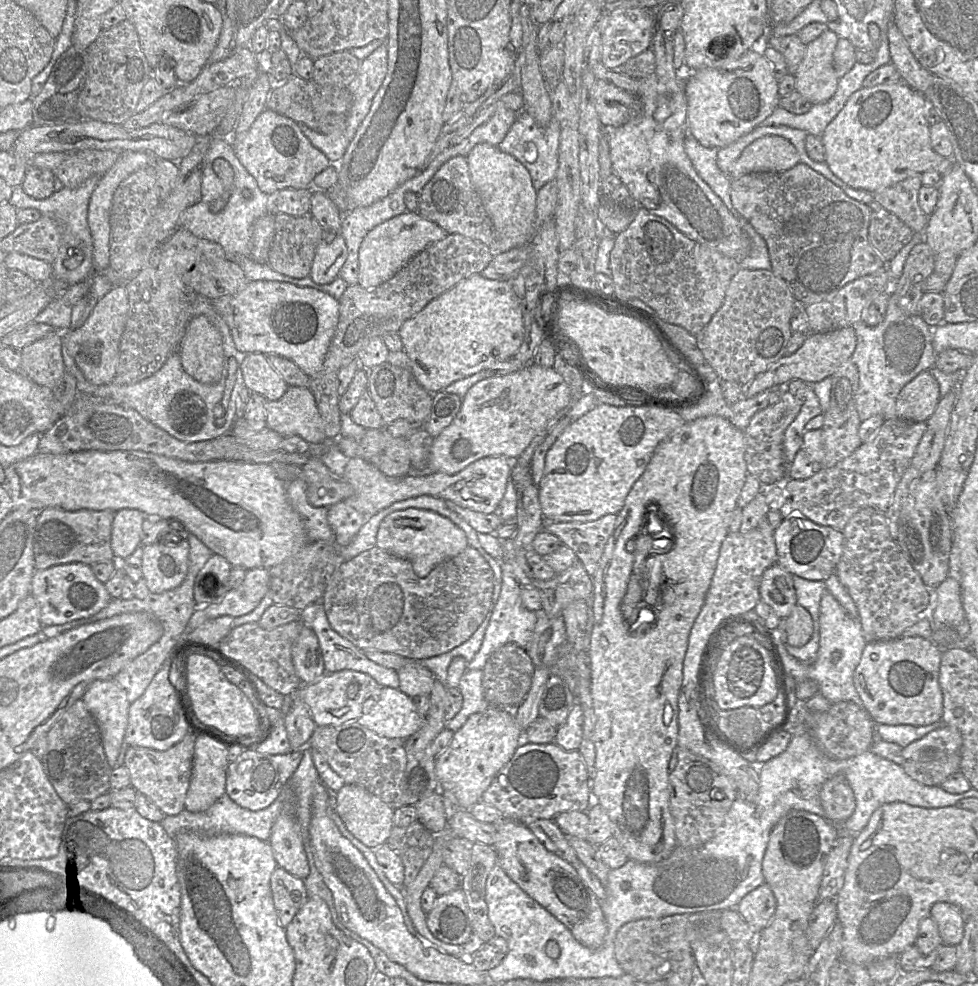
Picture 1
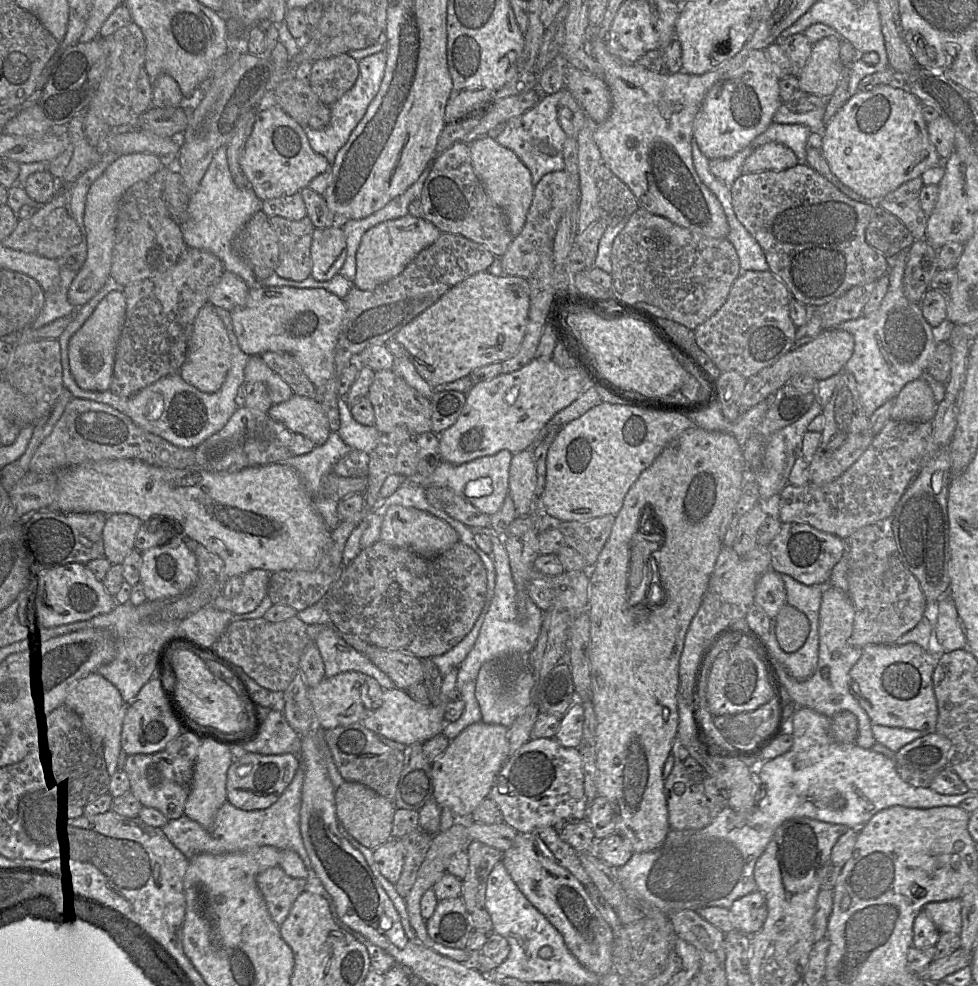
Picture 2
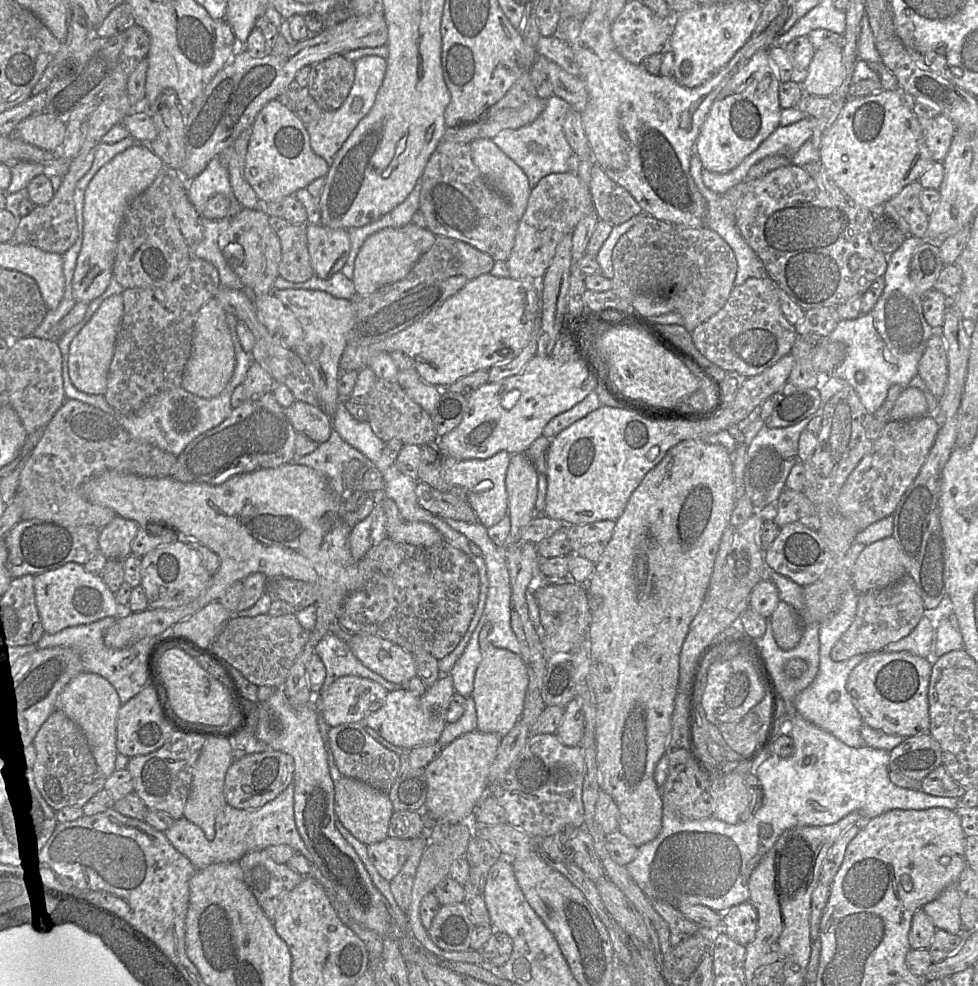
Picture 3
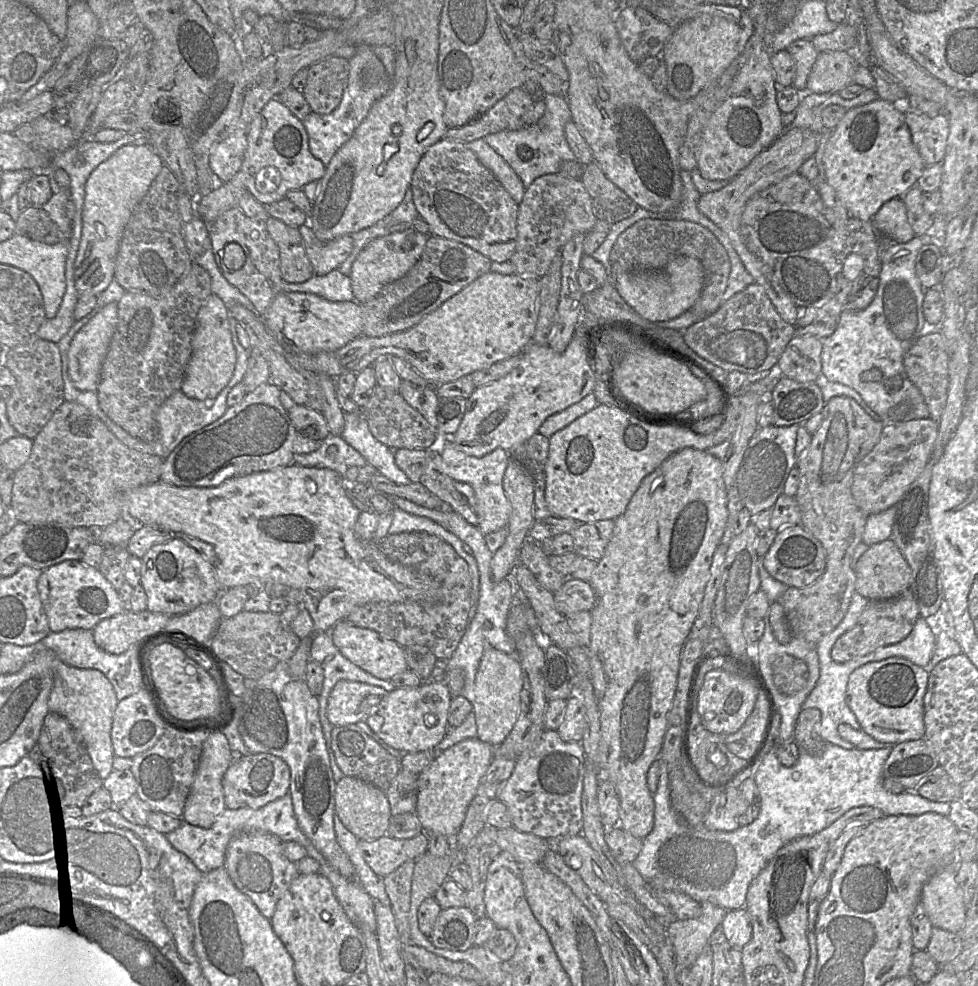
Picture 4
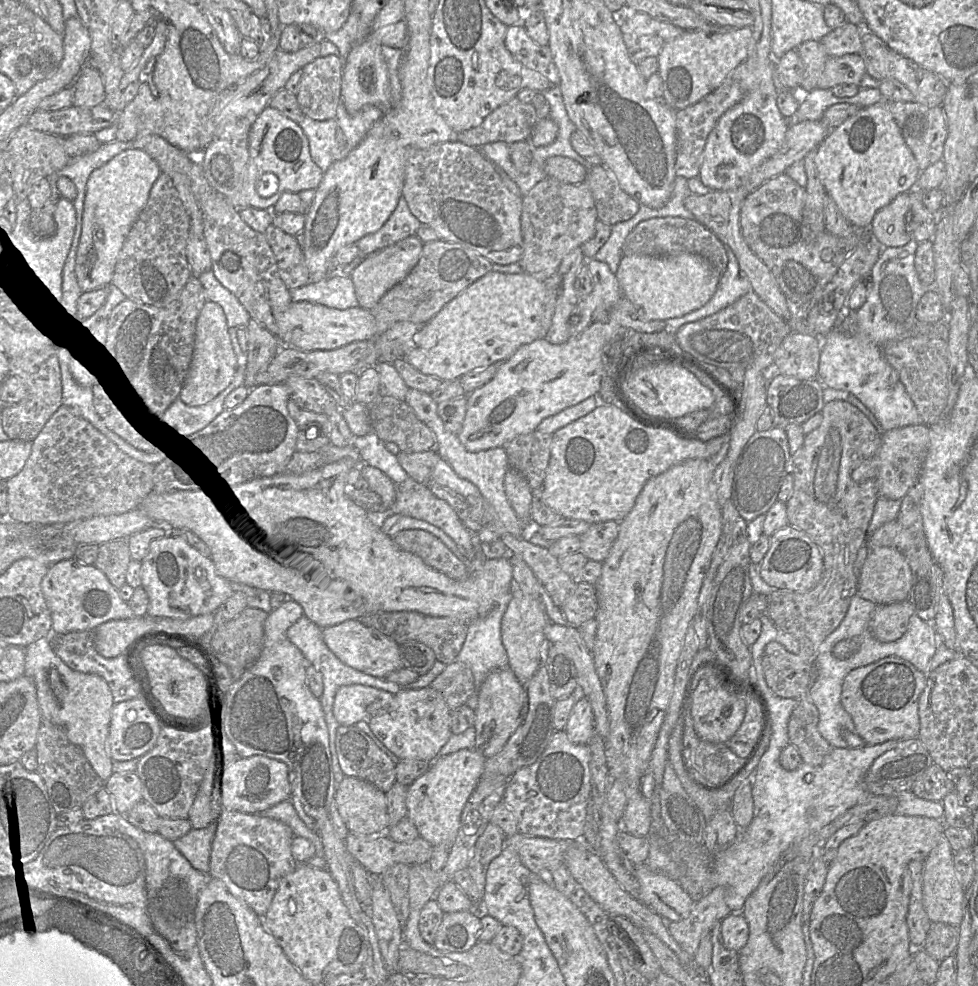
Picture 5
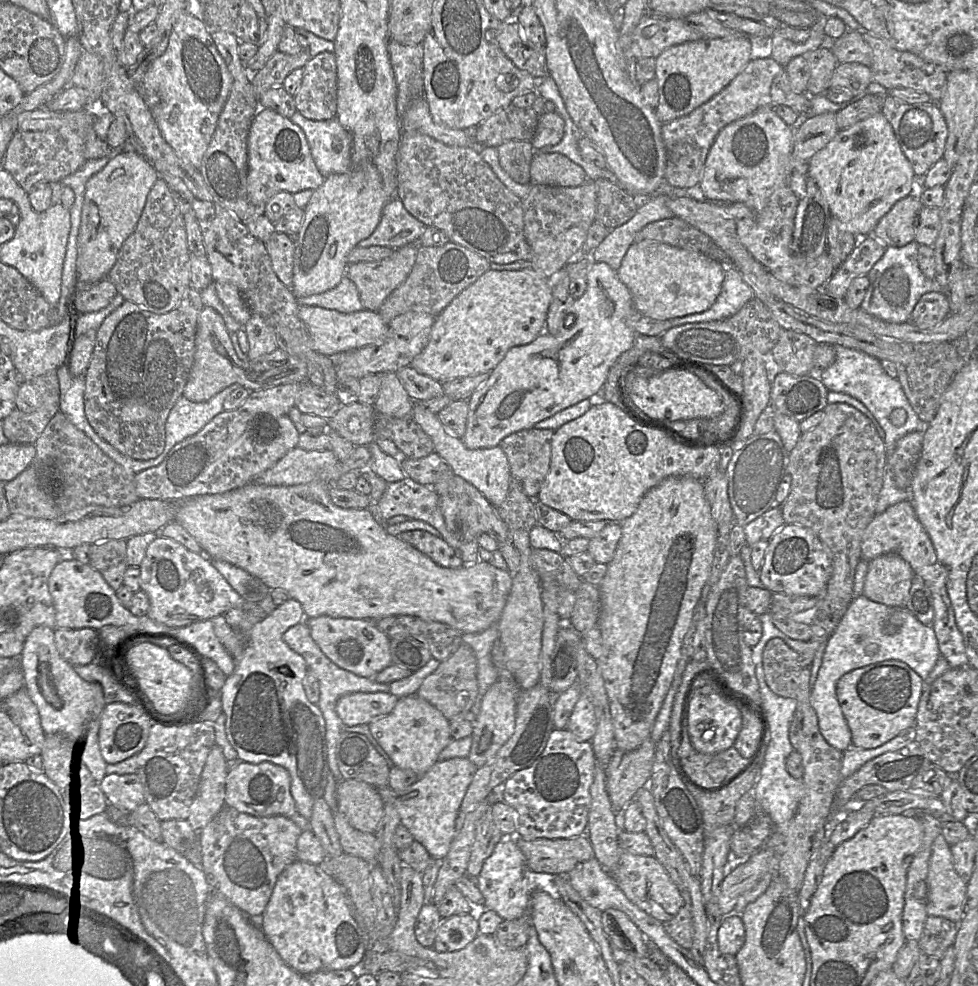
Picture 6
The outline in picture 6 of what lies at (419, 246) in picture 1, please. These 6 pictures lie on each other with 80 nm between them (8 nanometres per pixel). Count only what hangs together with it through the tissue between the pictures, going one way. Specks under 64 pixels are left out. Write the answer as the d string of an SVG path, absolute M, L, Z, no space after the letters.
M409 244L394 249L387 258L373 262L357 262L347 267L346 276L358 288L361 303L364 309L378 311L386 298L399 287L411 272L416 260L418 244Z

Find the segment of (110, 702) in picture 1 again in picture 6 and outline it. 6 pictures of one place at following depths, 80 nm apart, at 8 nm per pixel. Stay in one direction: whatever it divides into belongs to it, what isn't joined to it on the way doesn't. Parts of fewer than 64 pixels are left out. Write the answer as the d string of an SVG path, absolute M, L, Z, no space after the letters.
M37 626L26 636L20 655L24 689L36 705L45 735L62 734L80 750L91 766L96 781L107 775L107 763L101 756L99 730L101 713L106 706L102 686L83 680L59 655L54 643L54 628Z

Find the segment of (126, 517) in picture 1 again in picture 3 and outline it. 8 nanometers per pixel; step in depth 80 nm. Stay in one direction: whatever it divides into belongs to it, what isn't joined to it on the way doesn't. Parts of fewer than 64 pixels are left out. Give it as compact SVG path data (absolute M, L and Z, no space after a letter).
M118 515L100 529L99 551L107 560L124 560L131 553L131 544L139 525Z

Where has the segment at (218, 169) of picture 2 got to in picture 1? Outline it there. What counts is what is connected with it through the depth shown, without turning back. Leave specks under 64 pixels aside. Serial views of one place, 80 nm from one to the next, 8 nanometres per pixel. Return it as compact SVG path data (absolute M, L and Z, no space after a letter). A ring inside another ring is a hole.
M213 135L203 158L201 177L201 198L198 203L187 207L181 214L179 226L194 236L218 243L224 249L227 258L250 257L251 239L256 220L267 213L268 195L262 192L256 180L237 159L230 137ZM216 159L226 160L233 170L233 189L225 207L218 213L210 211L210 204L224 192L222 181L213 170Z

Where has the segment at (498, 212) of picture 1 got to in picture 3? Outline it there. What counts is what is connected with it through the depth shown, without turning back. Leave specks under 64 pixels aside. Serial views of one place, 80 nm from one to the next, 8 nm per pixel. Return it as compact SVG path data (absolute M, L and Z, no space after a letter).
M477 138L469 143L471 158L487 183L511 205L520 221L531 188L524 171L492 139Z

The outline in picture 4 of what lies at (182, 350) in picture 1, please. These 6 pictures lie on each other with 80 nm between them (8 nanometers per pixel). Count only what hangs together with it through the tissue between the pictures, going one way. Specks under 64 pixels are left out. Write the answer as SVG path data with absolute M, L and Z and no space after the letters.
M211 294L200 308L192 337L192 354L180 390L187 397L205 401L215 399L231 380L236 366L230 316L226 304Z

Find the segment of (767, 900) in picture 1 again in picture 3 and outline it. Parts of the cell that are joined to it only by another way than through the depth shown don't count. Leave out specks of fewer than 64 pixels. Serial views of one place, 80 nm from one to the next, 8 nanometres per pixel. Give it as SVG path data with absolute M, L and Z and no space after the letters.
M749 902L732 906L722 914L721 929L735 942L746 945L756 935L758 914L755 907Z

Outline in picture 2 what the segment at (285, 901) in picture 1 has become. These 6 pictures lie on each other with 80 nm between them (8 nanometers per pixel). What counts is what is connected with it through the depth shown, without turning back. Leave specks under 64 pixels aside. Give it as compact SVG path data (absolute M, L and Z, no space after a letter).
M279 865L260 872L256 882L268 912L278 926L287 918L297 897L306 890L306 879L287 875Z

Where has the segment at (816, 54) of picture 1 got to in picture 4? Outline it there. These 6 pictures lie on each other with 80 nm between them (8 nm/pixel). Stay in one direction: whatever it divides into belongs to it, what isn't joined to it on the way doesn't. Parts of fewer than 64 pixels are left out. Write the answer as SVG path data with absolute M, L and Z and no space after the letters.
M820 52L807 80L806 92L836 93L853 83L859 60L853 53Z

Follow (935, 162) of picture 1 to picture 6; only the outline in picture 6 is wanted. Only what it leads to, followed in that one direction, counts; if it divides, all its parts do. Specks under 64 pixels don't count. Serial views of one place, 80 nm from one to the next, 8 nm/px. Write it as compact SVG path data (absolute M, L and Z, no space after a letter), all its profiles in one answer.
M882 111L839 130L824 148L809 159L804 172L819 187L832 217L859 238L872 235L879 220L896 202L916 189L924 189Z

